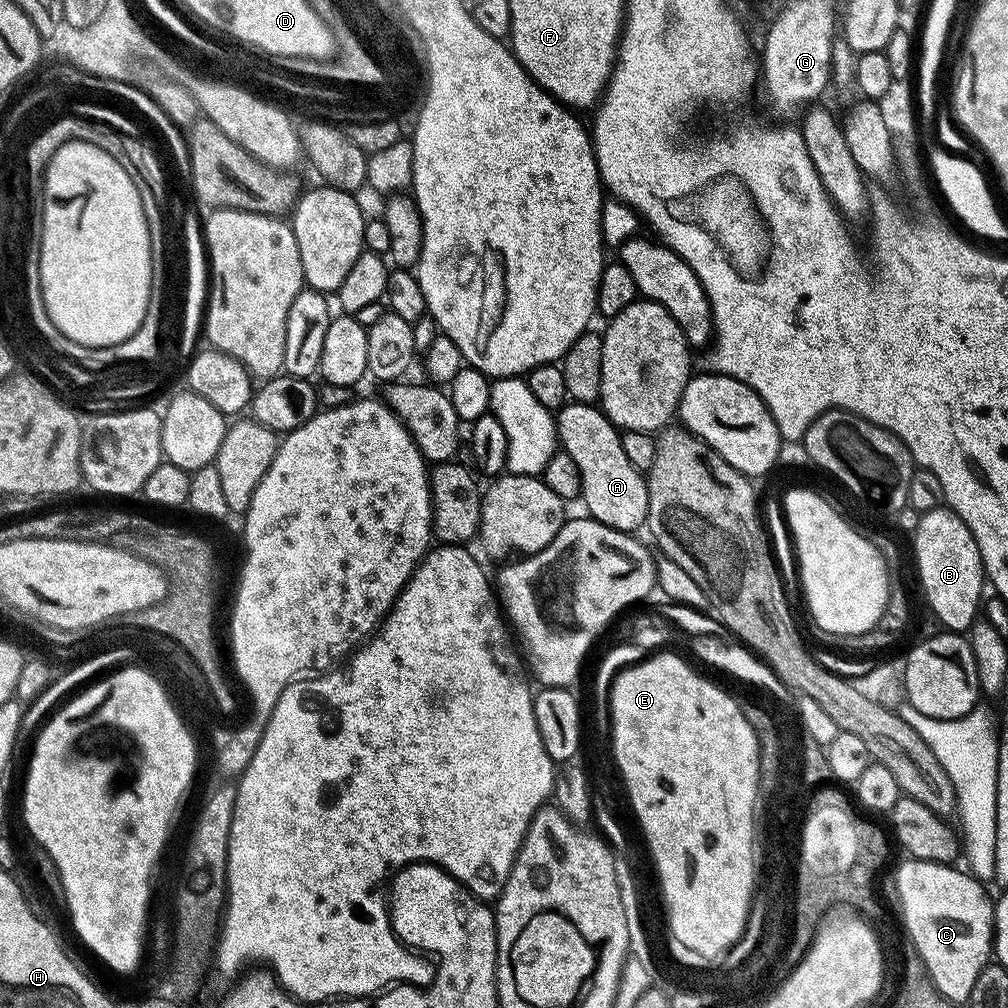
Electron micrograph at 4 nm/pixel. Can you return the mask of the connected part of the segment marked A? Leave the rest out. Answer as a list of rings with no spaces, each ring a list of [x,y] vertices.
[[[568,402],[559,409],[556,416],[556,431],[563,451],[576,463],[580,472],[582,485],[582,504],[588,507],[587,515],[611,528],[629,534],[635,533],[635,528],[643,529],[648,518],[648,482],[645,473],[635,468],[626,458],[626,450],[620,445],[620,432],[611,423],[599,407],[591,404]]]

